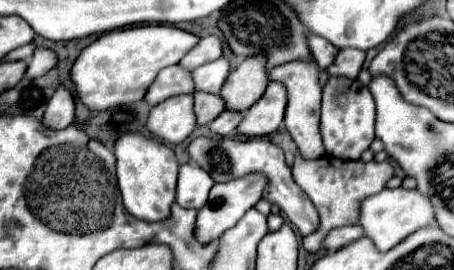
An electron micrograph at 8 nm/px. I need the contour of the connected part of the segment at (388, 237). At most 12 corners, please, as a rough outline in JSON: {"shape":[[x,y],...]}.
{"shape":[[383,190],[363,202],[365,234],[383,252],[435,222],[429,196]]}

